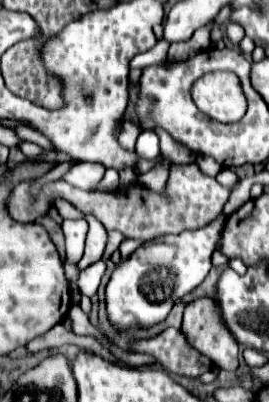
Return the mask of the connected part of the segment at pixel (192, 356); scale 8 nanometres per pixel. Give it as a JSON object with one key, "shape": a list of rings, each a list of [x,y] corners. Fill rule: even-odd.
{"shape":[[[168,327],[150,339],[138,339],[132,347],[136,347],[138,353],[154,355],[168,371],[194,379],[213,367],[206,356],[186,341],[184,333],[174,327]]]}

